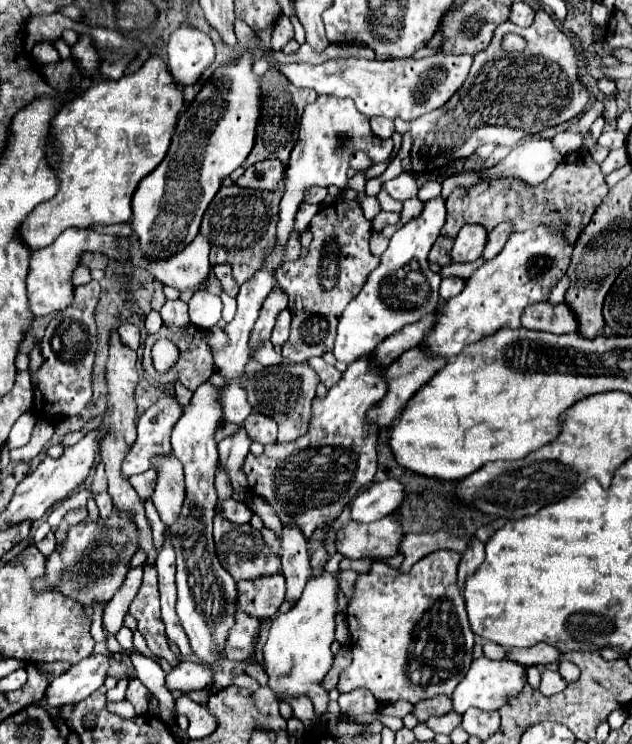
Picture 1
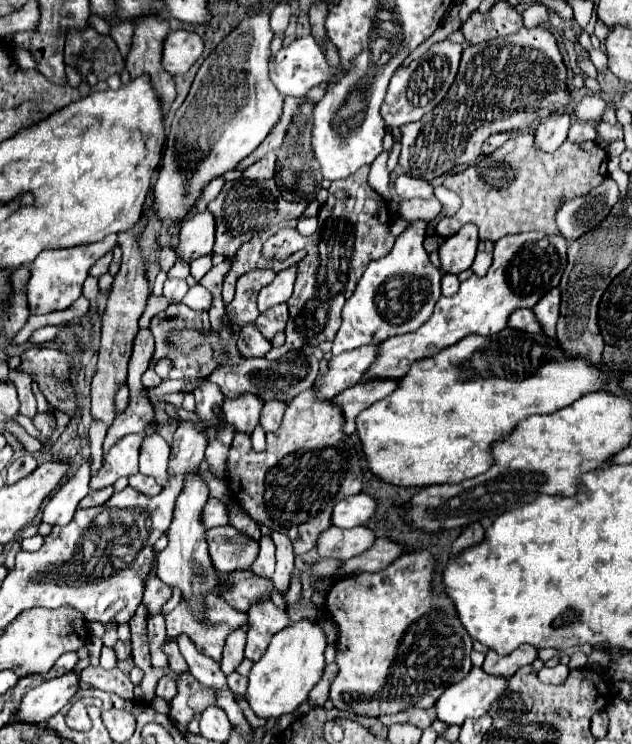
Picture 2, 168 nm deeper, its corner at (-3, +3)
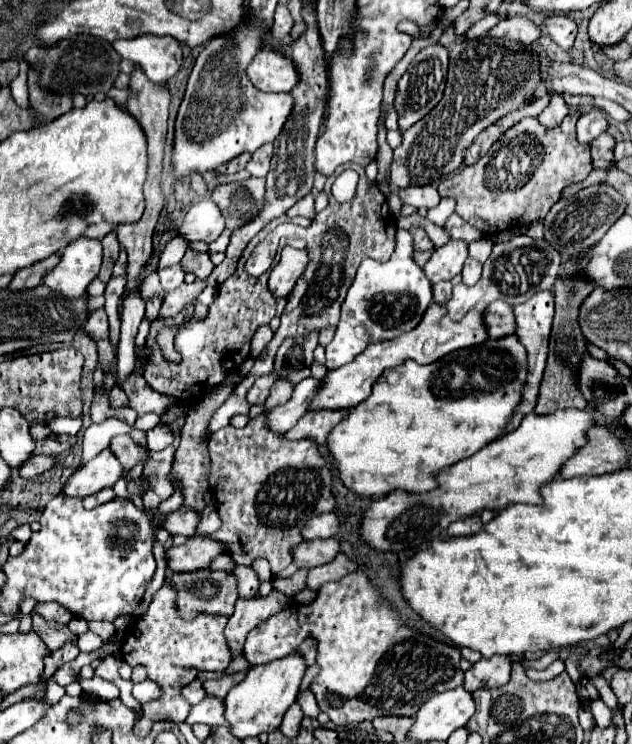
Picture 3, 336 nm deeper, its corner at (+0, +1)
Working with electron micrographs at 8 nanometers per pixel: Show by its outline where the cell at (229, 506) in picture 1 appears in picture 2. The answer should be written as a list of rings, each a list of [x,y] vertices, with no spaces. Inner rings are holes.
[[[209,498],[203,508],[203,522],[207,528],[229,524],[229,508],[219,498]]]

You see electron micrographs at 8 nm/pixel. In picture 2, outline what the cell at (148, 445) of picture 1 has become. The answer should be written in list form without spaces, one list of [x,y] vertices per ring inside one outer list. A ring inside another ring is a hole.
[[[137,432],[123,436],[109,452],[103,456],[103,466],[95,478],[91,478],[91,490],[101,490],[113,486],[119,476],[133,476],[139,472],[139,448],[147,432]]]

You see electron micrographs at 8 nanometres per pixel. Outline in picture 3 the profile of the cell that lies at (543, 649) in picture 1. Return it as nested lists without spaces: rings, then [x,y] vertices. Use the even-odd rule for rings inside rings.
[[[508,656],[480,658],[464,674],[464,688],[468,692],[474,692],[478,688],[496,688],[496,686],[504,686],[508,678],[510,678],[510,658]]]

